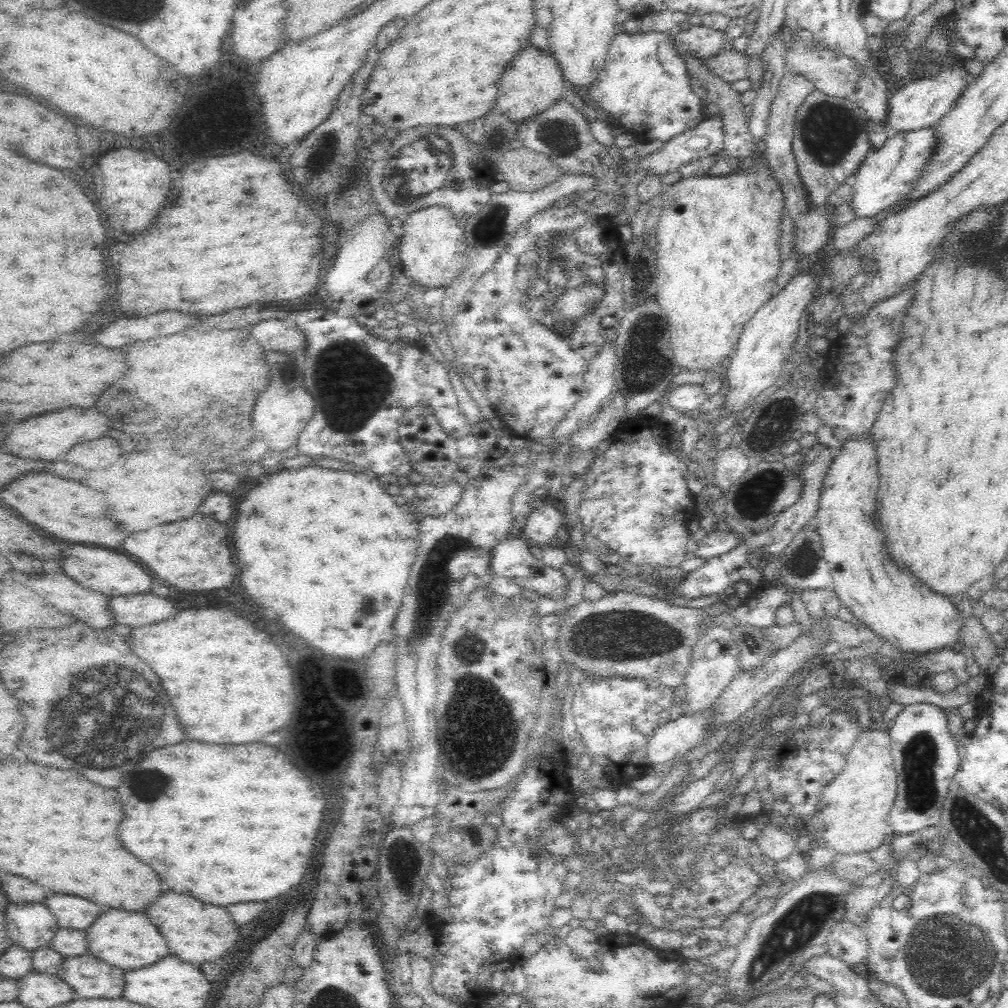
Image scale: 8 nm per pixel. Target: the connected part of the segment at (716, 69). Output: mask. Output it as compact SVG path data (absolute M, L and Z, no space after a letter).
M722 50L718 54L705 58L704 67L726 83L736 87L744 86L748 71L748 62L743 52Z

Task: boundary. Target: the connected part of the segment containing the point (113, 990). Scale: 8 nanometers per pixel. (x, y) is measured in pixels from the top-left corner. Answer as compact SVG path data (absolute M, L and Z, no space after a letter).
M86 952L80 956L63 957L58 976L78 994L77 998L120 998L124 980L114 966Z

